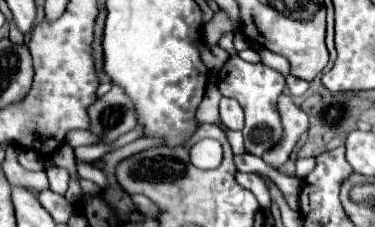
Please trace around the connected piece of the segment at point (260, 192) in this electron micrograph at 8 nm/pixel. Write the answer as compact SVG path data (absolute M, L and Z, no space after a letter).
M237 173L237 183L243 185L245 189L249 189L257 197L261 207L269 207L271 205L271 197L269 197L267 185L257 173Z

